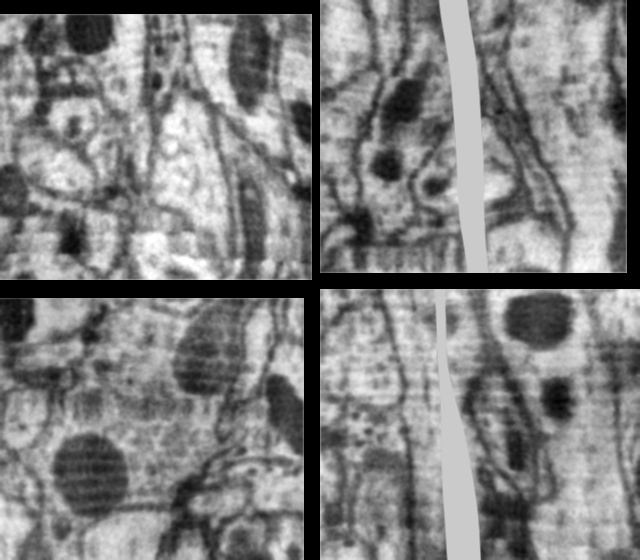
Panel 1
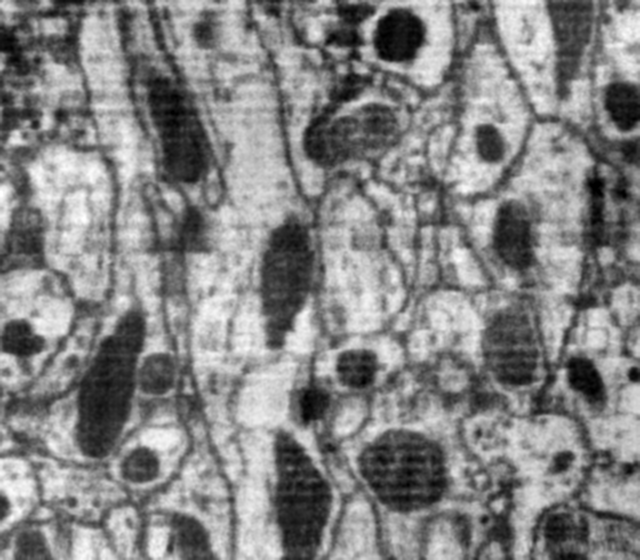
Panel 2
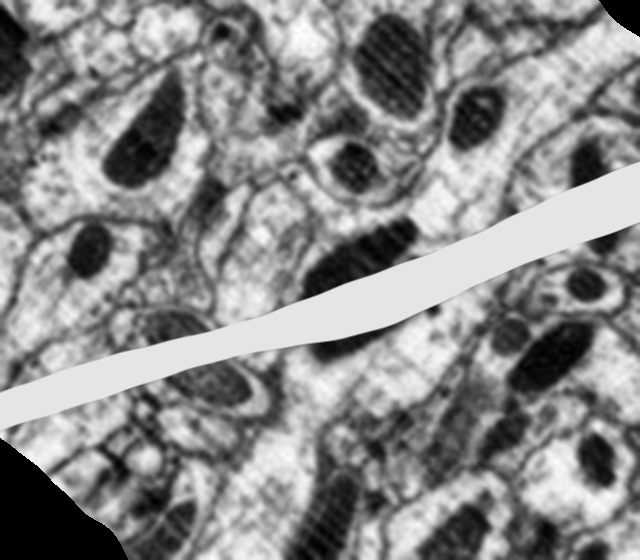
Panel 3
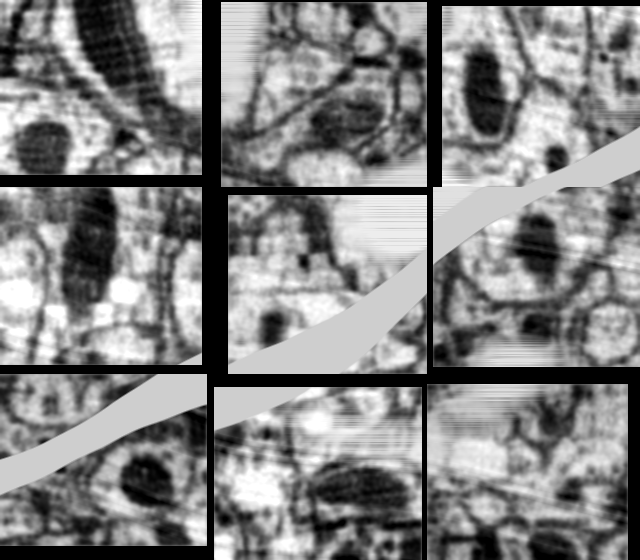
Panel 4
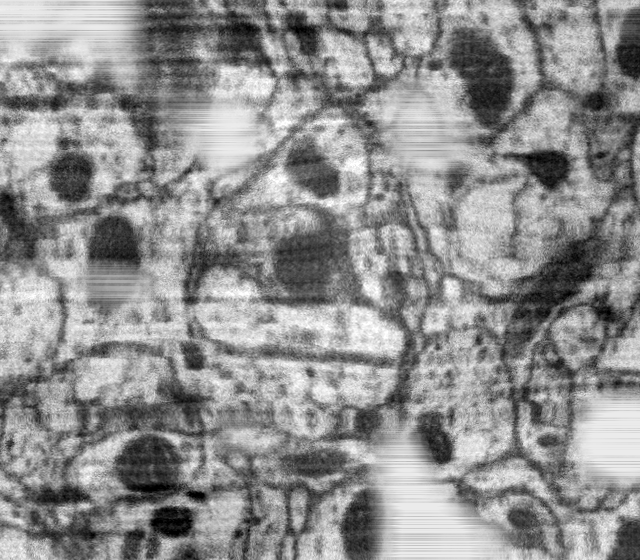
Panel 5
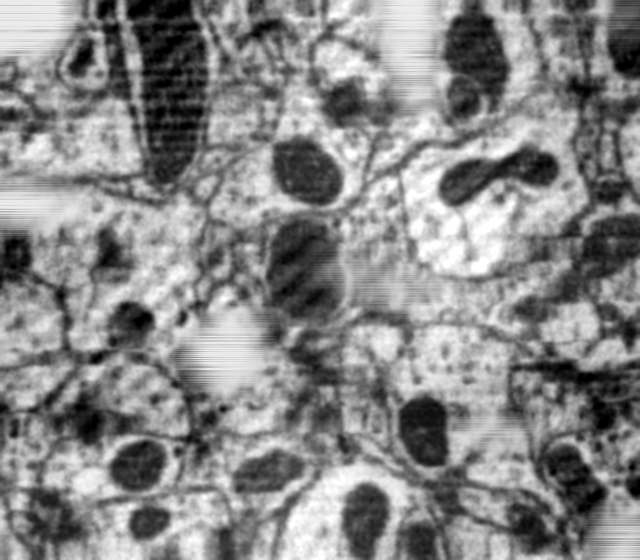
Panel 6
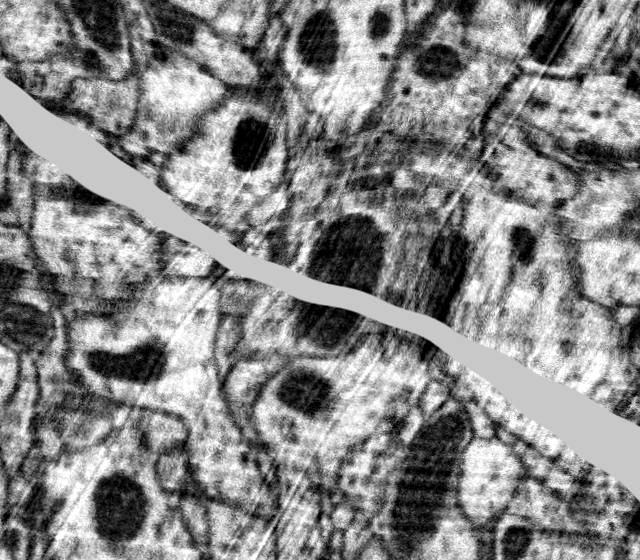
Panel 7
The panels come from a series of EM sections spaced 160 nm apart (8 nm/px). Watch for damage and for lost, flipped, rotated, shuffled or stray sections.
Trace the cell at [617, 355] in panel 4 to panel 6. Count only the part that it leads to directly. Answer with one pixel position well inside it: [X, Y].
[574, 325]

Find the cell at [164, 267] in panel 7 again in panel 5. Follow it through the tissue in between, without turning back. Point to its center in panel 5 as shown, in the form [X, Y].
[610, 272]

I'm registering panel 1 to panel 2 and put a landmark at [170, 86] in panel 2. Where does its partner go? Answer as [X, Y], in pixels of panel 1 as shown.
[494, 378]

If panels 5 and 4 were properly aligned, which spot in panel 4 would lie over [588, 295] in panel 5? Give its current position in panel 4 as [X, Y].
[611, 287]

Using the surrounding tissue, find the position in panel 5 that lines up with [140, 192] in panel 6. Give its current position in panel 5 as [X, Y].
[142, 193]

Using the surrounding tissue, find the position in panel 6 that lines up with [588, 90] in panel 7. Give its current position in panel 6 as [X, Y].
[88, 494]

